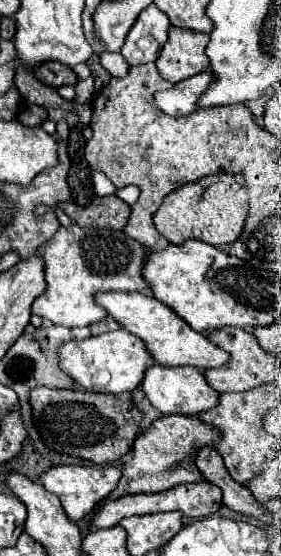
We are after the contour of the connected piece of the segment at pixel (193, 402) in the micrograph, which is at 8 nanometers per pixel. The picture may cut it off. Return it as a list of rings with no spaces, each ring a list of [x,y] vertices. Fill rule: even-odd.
[[[154,363],[146,369],[142,389],[148,401],[152,403],[152,407],[164,415],[172,415],[172,413],[196,415],[200,411],[208,411],[216,407],[218,403],[218,393],[206,383],[202,371],[196,367],[164,367]]]

